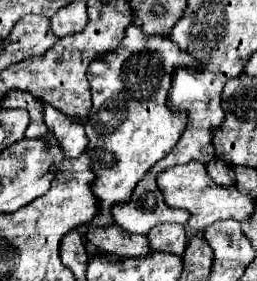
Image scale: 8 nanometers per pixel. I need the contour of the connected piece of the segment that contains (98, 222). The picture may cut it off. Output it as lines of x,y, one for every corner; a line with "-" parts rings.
129,25
125,39
117,51
101,53
95,65
87,69
87,79
93,95
93,109
85,119
85,133
89,139
87,149
103,149
113,153
113,163
93,159
91,171
97,175
91,191
97,199
97,217
89,227
113,225
111,209
117,203
127,203
139,179
163,159
181,137
185,129
185,115
167,109
167,91
171,87
171,73
175,67
197,67
199,63
169,39
151,37
137,25

